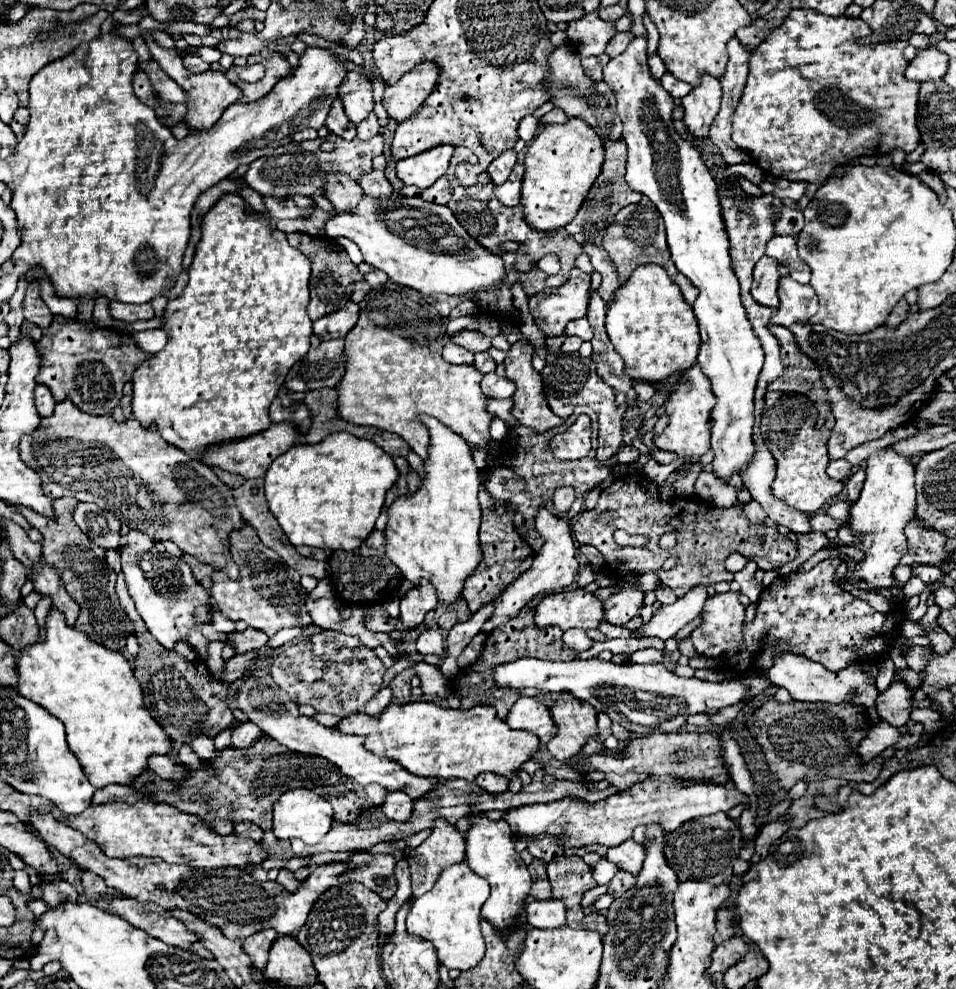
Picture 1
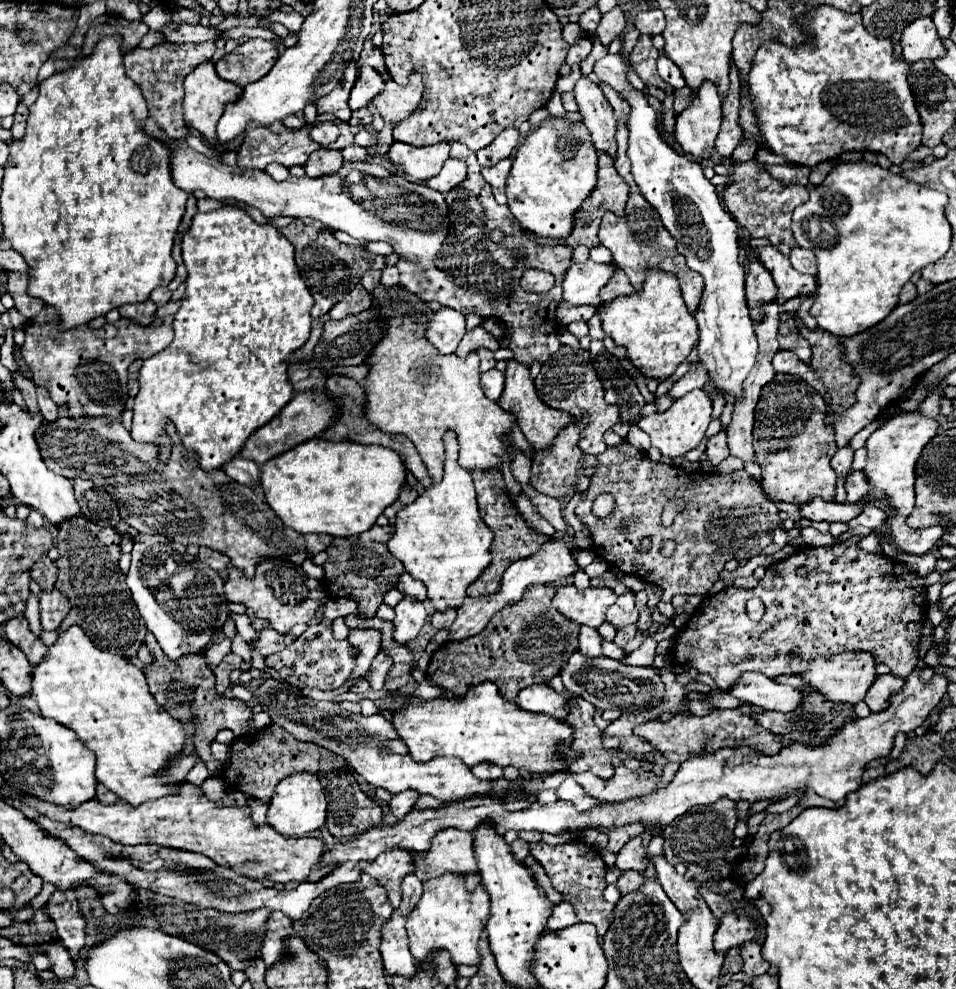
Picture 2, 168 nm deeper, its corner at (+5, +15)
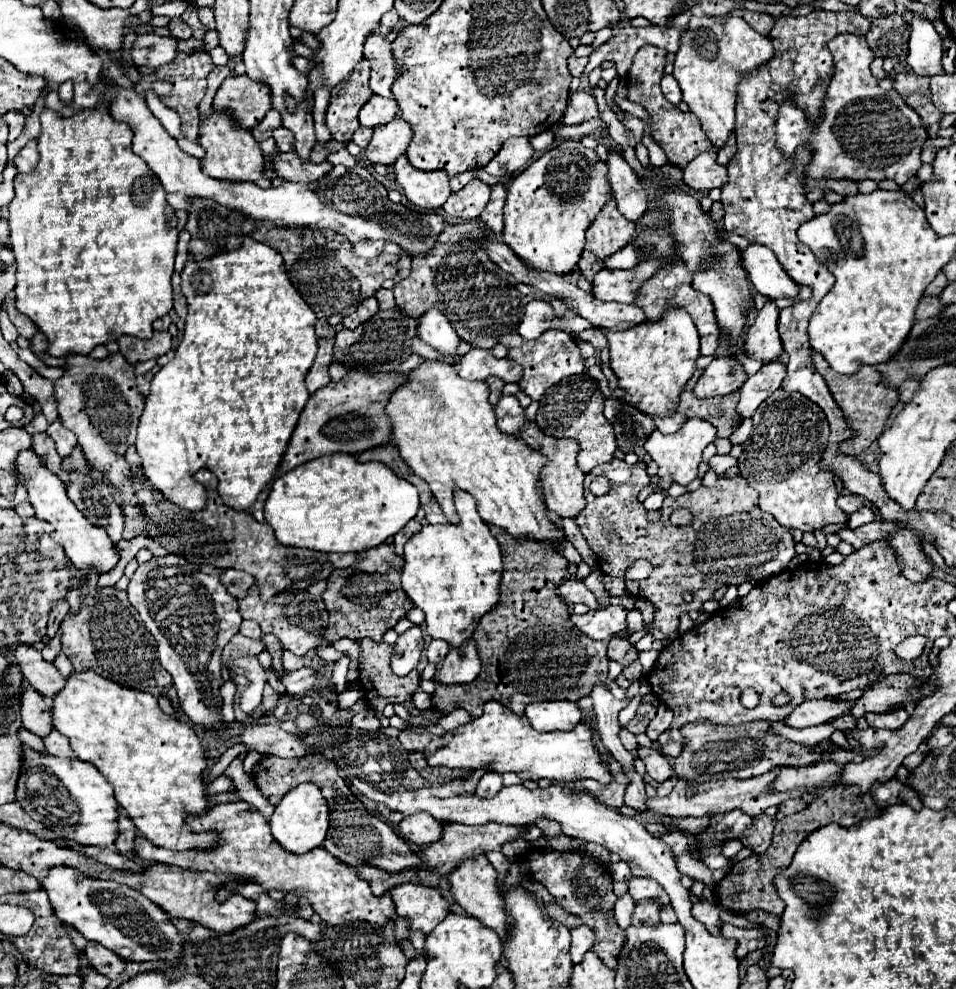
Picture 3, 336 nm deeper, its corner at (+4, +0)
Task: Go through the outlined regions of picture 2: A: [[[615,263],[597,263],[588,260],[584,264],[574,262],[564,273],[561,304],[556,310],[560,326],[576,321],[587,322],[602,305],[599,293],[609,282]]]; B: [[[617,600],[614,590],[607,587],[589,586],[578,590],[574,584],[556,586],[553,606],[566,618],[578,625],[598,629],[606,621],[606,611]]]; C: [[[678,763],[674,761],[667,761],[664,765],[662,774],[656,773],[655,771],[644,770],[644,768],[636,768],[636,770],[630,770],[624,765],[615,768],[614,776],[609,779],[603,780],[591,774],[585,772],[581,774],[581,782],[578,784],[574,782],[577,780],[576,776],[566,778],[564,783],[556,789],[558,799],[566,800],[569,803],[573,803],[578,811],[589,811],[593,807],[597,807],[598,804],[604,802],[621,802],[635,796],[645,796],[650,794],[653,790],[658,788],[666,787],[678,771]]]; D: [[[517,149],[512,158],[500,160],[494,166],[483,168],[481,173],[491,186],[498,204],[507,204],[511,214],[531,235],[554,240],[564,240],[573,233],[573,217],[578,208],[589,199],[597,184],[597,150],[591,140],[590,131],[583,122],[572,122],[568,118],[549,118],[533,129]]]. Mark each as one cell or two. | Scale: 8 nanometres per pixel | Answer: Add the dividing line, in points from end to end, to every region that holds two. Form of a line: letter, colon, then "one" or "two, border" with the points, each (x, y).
A: two, border (561, 301), (574, 305), (589, 304), (596, 307)
B: one
C: two, border (581, 781), (582, 788), (587, 795), (600, 799), (603, 802)
D: two, border (513, 161), (505, 179), (507, 203)

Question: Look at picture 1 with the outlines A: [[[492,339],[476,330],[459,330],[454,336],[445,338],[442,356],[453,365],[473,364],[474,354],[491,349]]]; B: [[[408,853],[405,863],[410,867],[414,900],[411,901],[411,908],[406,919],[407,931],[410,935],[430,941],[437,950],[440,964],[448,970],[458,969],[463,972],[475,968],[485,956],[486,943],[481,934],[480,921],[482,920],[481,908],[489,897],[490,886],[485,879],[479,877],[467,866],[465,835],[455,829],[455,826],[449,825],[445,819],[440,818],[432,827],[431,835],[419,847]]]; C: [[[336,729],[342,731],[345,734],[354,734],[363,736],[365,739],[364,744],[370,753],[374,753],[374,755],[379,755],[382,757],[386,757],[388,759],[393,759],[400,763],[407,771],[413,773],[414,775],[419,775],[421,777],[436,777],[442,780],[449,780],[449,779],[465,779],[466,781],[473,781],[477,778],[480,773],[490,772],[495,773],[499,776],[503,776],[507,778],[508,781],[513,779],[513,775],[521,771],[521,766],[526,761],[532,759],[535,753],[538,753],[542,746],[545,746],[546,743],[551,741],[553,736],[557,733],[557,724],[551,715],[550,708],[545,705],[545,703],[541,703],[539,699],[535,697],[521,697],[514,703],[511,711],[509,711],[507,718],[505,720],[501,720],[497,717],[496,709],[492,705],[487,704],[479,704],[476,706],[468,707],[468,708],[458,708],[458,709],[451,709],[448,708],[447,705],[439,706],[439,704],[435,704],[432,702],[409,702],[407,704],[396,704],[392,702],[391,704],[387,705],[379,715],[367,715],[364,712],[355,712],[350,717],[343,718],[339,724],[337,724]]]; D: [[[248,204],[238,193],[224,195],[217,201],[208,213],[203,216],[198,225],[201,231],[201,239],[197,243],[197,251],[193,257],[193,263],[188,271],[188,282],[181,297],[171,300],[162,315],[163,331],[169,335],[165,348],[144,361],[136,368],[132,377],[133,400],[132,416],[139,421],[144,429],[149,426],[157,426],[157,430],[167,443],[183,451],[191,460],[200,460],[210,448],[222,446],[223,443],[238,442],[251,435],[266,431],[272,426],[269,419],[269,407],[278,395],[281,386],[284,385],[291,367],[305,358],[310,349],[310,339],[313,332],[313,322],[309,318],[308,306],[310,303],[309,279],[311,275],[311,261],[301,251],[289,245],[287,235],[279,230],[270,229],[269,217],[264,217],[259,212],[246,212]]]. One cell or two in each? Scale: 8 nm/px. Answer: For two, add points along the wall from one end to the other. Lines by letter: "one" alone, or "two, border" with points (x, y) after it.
A: two, border (452, 336), (455, 342), (473, 354)
B: two, border (465, 862), (456, 862), (448, 866), (441, 872), (438, 879), (426, 893), (414, 898)
C: two, border (504, 721), (512, 728), (533, 732), (542, 745)
D: one

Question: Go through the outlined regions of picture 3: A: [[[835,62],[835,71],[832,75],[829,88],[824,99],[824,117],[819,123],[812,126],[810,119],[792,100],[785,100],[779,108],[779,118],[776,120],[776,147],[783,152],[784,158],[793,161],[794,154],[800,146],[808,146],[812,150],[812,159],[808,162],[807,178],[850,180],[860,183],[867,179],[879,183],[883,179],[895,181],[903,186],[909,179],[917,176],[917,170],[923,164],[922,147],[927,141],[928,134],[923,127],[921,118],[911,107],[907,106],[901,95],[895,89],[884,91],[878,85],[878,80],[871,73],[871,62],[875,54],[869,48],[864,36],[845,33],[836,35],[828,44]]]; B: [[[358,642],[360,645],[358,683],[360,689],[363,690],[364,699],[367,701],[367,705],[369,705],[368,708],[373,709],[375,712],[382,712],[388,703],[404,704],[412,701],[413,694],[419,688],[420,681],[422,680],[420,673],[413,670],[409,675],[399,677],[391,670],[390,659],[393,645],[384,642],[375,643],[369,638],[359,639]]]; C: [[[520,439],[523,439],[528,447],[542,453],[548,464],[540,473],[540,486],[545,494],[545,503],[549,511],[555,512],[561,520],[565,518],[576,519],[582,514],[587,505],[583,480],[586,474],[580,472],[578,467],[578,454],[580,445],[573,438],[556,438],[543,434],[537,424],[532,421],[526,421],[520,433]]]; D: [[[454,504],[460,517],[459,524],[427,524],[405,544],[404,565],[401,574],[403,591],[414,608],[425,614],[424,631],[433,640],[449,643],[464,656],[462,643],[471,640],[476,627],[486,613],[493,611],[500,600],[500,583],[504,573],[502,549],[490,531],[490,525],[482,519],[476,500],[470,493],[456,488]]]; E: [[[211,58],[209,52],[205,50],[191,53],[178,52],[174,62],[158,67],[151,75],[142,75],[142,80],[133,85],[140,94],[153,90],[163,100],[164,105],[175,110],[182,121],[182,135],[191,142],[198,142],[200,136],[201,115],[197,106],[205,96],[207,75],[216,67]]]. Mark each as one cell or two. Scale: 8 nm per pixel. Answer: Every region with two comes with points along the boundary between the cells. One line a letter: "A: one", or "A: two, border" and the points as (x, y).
A: one
B: one
C: one
D: one
E: one

